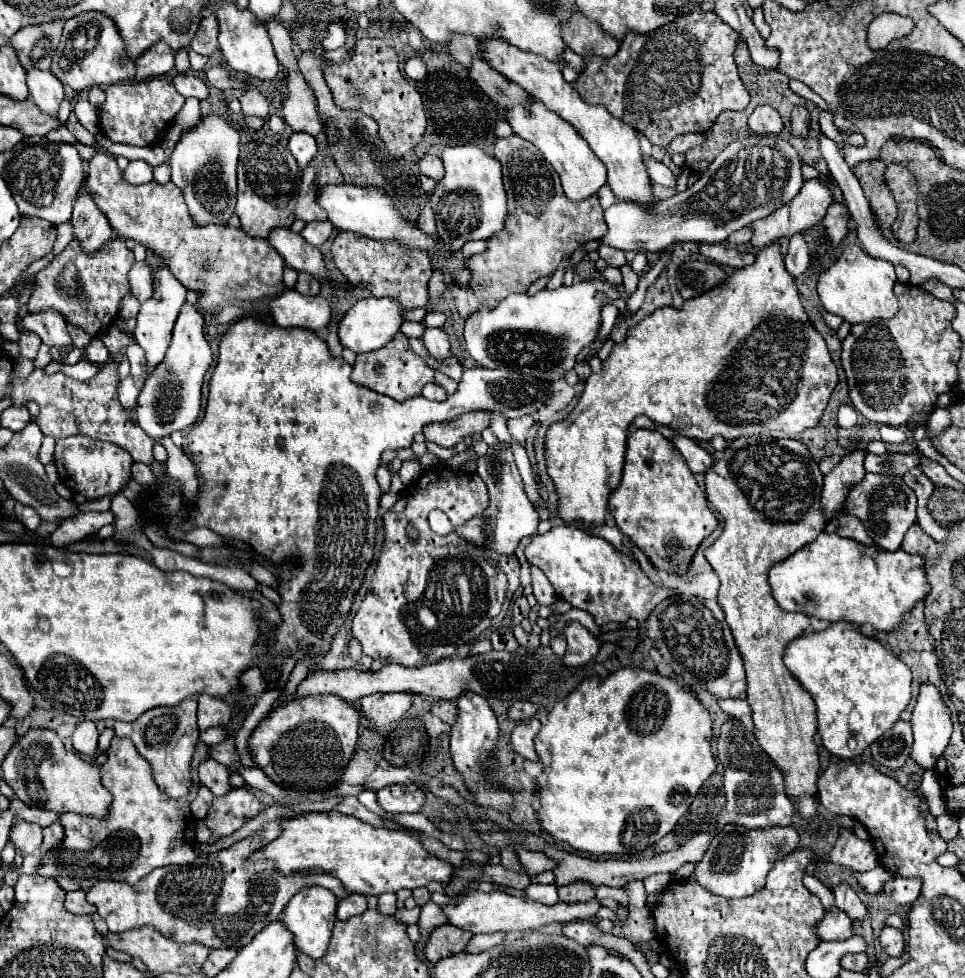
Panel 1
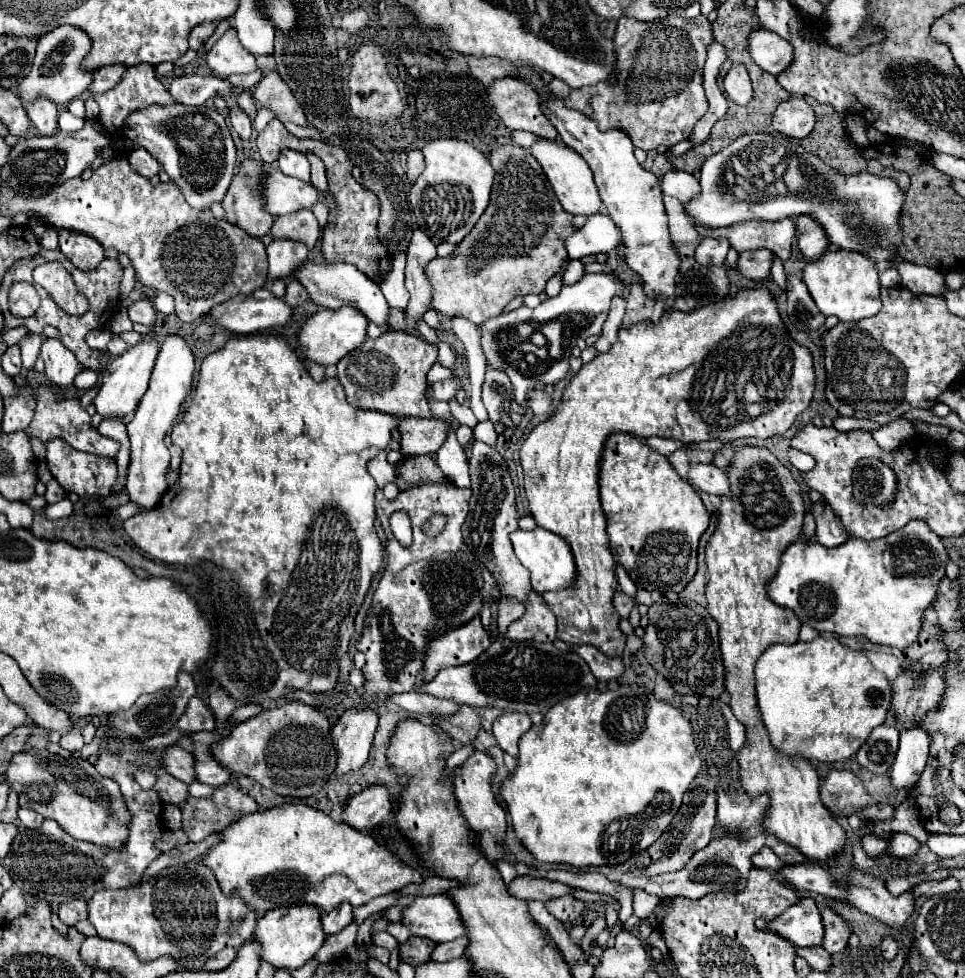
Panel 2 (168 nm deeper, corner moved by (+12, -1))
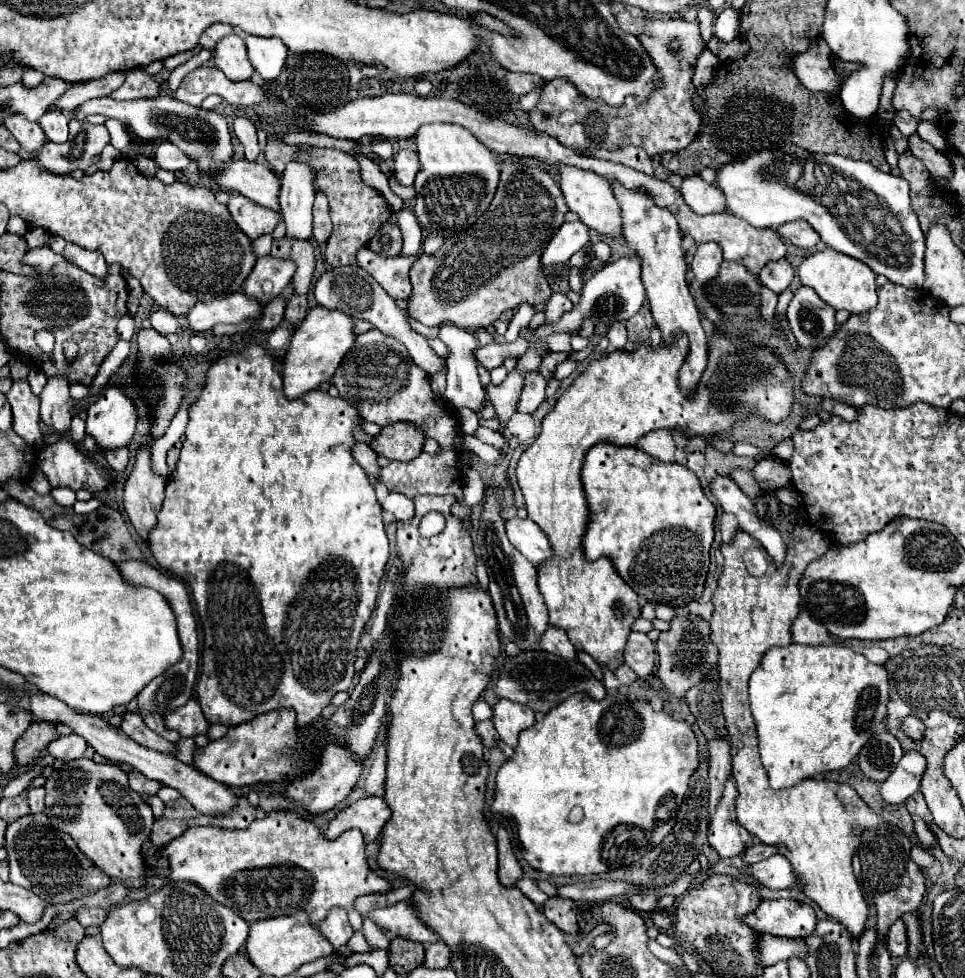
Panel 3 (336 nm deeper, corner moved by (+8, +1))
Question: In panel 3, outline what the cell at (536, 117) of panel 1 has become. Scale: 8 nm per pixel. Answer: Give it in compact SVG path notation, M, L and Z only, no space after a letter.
M561 166L559 168L559 186L565 196L565 202L571 212L579 216L579 220L589 226L591 230L603 234L603 236L623 236L623 220L621 220L621 208L619 202L615 200L613 188L607 178L589 172L589 170L579 170L573 166Z

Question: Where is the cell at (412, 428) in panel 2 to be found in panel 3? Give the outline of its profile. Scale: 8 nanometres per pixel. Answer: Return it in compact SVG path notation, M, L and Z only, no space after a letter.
M397 422L381 428L381 432L373 438L369 446L379 456L407 462L421 454L423 442L425 442L425 436L419 428L413 428L411 424L405 424L405 422Z

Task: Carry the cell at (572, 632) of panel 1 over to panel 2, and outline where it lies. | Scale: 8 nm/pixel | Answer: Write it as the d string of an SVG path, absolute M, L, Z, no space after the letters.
M581 644L581 646L571 646L571 652L579 654L583 660L589 662L591 672L599 680L613 680L623 674L623 660L621 658L607 658L599 648L591 644Z

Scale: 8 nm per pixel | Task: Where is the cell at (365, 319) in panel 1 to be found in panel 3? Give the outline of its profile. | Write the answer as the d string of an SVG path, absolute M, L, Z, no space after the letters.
M315 306L309 310L303 324L293 332L293 338L287 346L285 358L283 358L283 390L289 400L295 400L315 388L319 388L321 382L331 380L335 374L339 362L347 354L347 350L353 346L355 334L353 334L353 318L339 310L329 310L323 306Z

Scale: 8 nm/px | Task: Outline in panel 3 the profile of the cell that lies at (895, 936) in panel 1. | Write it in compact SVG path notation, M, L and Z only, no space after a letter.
M901 918L887 932L887 950L891 956L907 956L907 928L903 928Z

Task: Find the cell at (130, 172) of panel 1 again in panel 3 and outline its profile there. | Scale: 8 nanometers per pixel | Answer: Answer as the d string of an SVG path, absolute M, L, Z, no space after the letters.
M161 142L161 144L157 144L155 162L159 164L159 168L175 172L175 170L185 170L191 164L191 158L181 148L177 148L175 144Z

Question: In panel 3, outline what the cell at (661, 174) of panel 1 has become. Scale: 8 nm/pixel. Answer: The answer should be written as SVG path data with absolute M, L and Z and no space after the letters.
M699 176L683 178L681 196L699 214L727 212L727 202L723 200L723 192L719 192L719 188L715 188L713 184L705 182Z

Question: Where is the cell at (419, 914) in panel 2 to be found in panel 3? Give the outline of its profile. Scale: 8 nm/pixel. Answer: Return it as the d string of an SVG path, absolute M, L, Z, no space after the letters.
M407 900L397 902L395 906L371 910L367 914L367 918L371 918L379 928L385 928L385 930L389 930L401 938L413 940L413 942L431 944L431 942L439 940L439 936L419 920L419 916L415 914L415 908Z

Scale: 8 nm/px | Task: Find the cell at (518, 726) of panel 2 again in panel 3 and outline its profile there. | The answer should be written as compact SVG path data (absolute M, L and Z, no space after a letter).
M499 700L493 706L493 724L505 744L511 748L517 746L519 732L535 724L535 712L531 708L523 708L511 700Z

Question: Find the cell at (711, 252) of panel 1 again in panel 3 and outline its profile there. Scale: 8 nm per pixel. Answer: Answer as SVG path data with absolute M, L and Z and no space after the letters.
M785 258L777 260L777 262L769 262L761 270L759 280L763 282L763 286L773 290L775 294L781 294L783 290L789 288L789 284L793 280L793 268L791 268L791 264Z

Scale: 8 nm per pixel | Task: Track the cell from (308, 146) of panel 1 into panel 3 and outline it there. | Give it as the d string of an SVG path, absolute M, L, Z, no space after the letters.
M289 162L281 176L279 206L289 238L311 238L311 206L315 198L313 178L313 170L301 162Z

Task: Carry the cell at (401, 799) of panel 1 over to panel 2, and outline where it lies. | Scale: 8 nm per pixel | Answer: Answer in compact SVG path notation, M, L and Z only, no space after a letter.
M369 786L363 792L351 796L343 810L343 822L357 830L375 828L393 812L393 800L387 786Z

